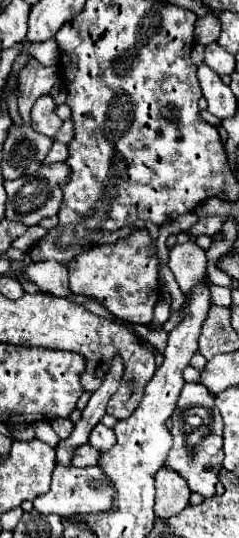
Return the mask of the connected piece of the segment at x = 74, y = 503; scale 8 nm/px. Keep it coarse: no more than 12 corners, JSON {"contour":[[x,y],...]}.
{"contour":[[98,467],[52,471],[34,499],[42,515],[108,509],[112,489]]}

